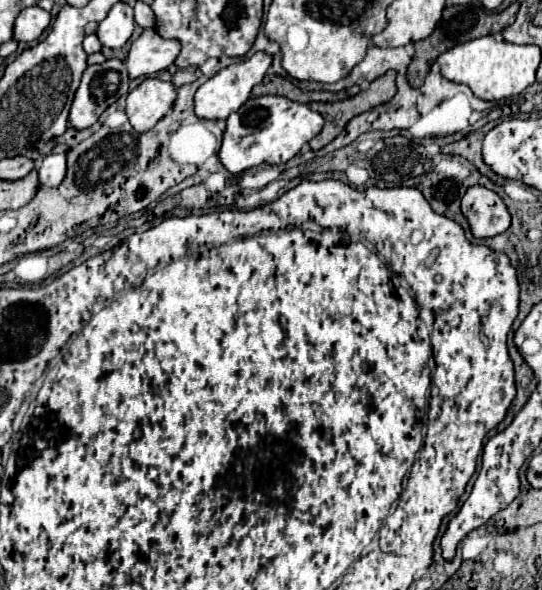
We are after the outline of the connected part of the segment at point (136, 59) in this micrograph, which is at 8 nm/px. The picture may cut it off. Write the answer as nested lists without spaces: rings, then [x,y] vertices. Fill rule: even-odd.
[[[153,28],[143,30],[143,34],[131,44],[125,60],[129,78],[135,80],[139,76],[151,76],[159,70],[167,70],[173,66],[179,50],[181,46],[177,40],[165,40]]]

